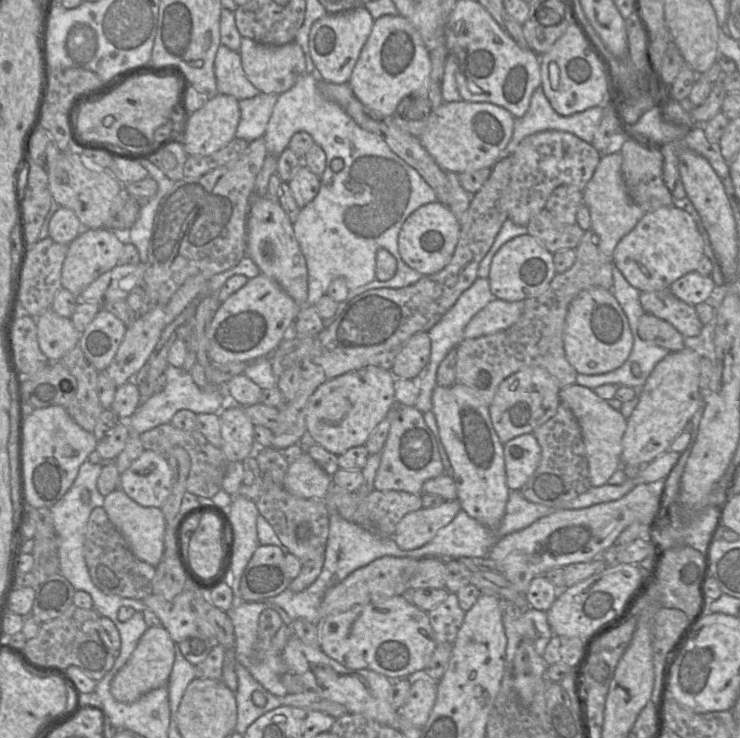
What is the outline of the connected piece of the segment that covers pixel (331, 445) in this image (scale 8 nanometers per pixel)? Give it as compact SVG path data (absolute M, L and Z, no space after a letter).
M367 366L339 375L318 386L309 397L306 405L305 422L306 433L309 439L337 456L345 453L352 447L365 445L376 426L396 404L395 379L389 370L376 366Z

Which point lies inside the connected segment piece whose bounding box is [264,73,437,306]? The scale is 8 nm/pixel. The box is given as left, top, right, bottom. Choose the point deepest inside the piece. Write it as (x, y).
(361, 209)

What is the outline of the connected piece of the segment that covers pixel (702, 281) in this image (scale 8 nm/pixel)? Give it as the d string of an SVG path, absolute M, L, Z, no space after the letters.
M690 272L676 280L671 286L671 292L680 300L690 305L705 302L716 287L713 279Z

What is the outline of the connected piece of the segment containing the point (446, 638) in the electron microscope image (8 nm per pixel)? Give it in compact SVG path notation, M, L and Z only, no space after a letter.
M449 592L443 602L427 613L436 643L453 644L466 614L459 605L456 593Z

